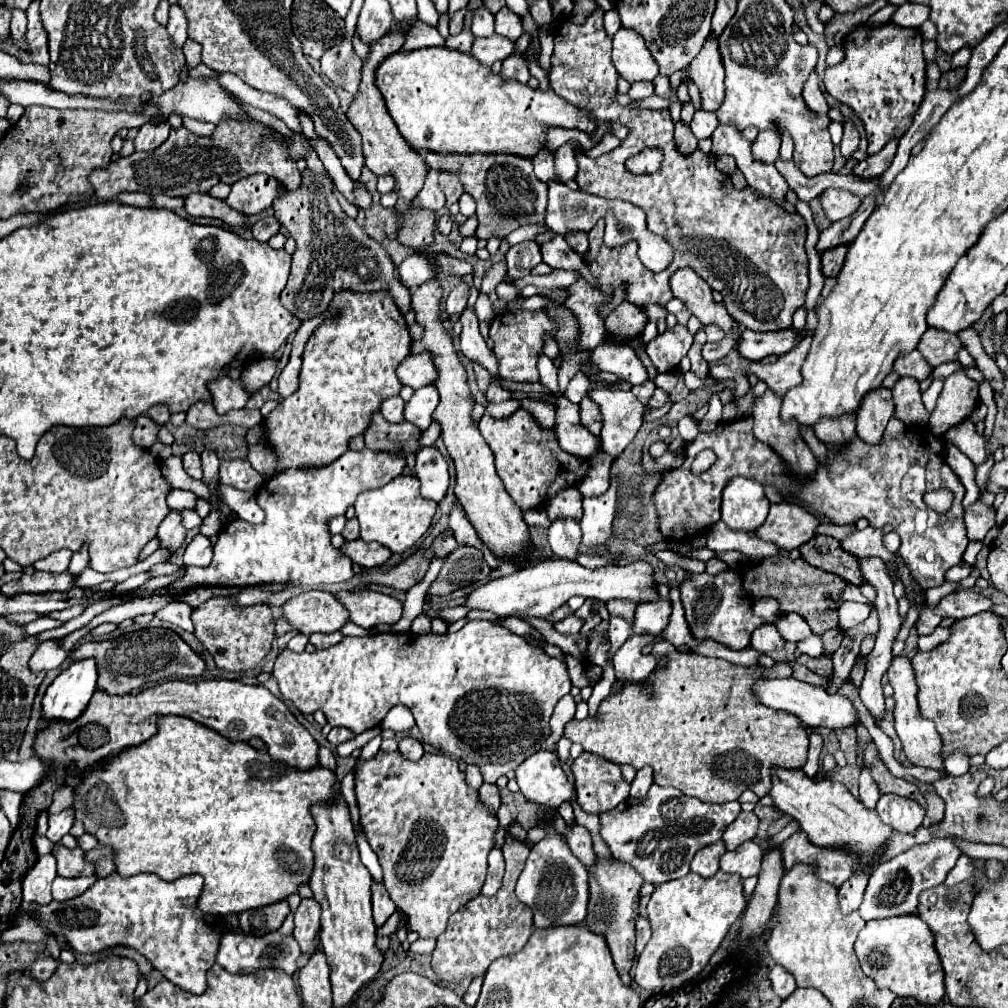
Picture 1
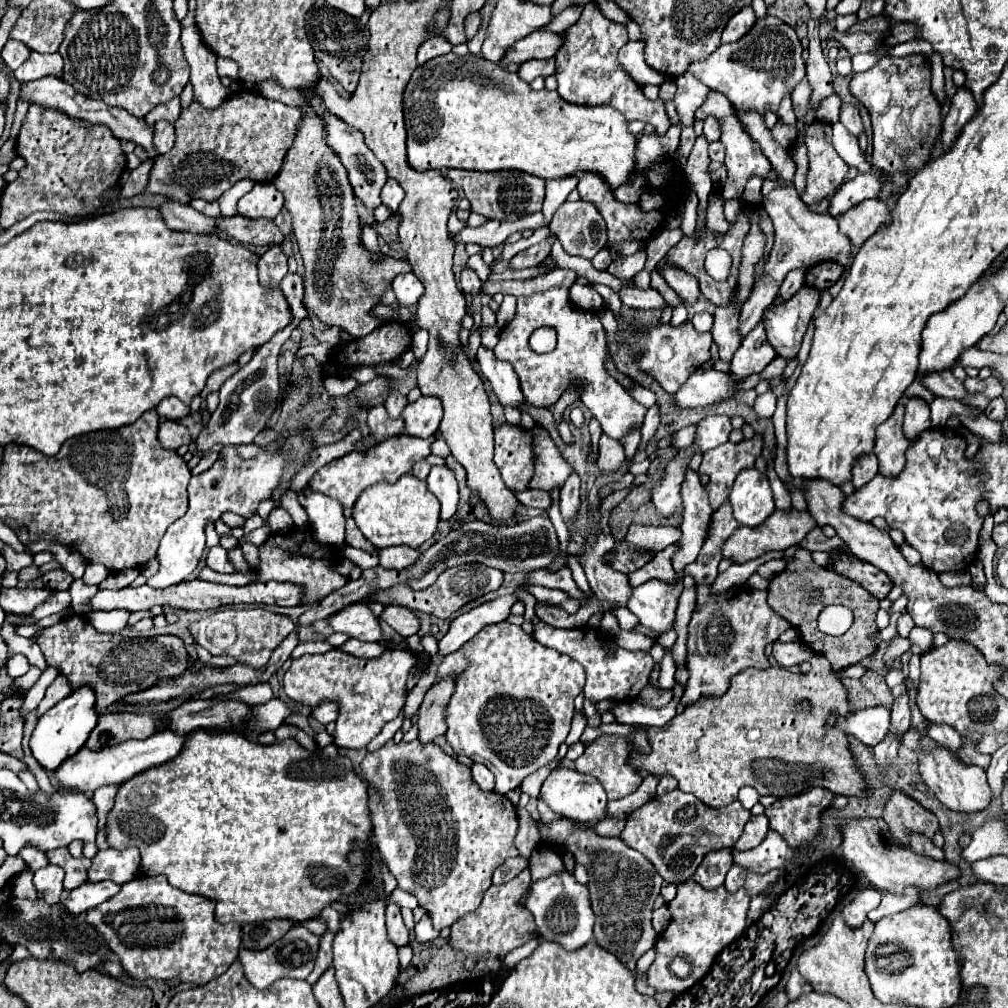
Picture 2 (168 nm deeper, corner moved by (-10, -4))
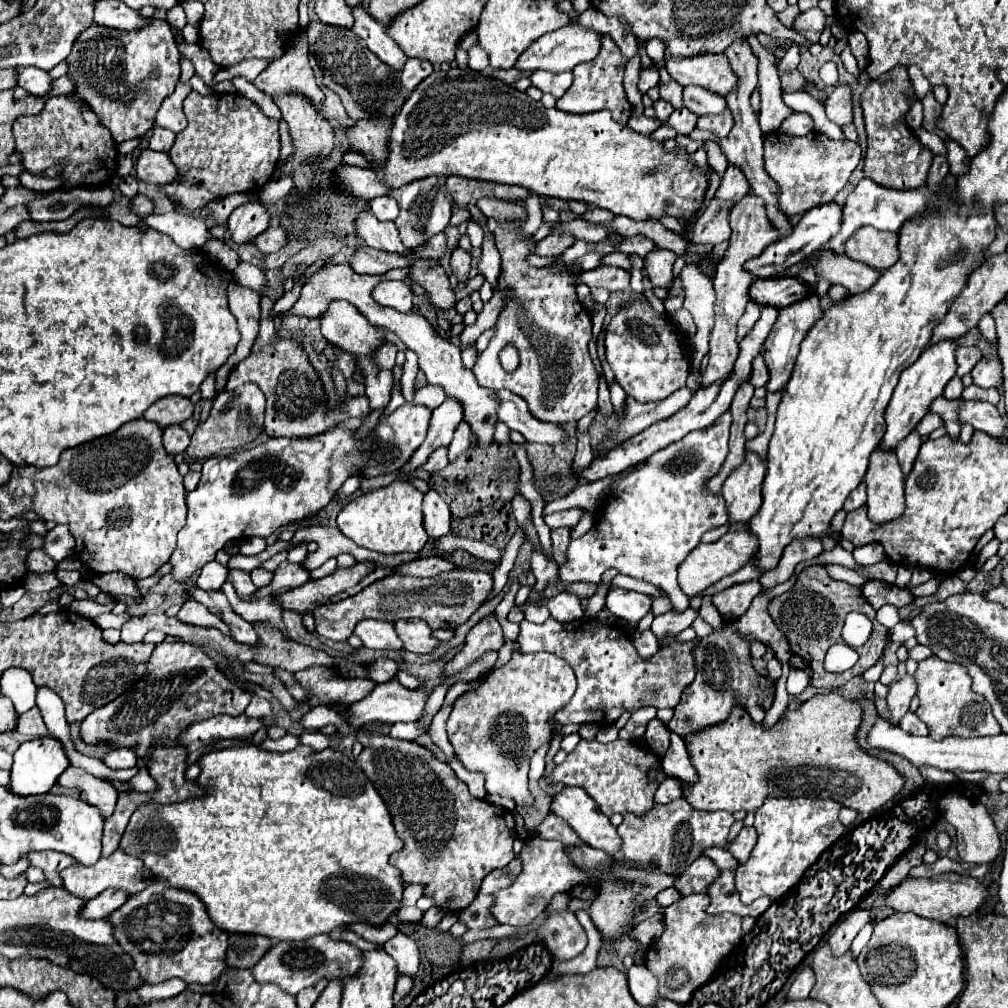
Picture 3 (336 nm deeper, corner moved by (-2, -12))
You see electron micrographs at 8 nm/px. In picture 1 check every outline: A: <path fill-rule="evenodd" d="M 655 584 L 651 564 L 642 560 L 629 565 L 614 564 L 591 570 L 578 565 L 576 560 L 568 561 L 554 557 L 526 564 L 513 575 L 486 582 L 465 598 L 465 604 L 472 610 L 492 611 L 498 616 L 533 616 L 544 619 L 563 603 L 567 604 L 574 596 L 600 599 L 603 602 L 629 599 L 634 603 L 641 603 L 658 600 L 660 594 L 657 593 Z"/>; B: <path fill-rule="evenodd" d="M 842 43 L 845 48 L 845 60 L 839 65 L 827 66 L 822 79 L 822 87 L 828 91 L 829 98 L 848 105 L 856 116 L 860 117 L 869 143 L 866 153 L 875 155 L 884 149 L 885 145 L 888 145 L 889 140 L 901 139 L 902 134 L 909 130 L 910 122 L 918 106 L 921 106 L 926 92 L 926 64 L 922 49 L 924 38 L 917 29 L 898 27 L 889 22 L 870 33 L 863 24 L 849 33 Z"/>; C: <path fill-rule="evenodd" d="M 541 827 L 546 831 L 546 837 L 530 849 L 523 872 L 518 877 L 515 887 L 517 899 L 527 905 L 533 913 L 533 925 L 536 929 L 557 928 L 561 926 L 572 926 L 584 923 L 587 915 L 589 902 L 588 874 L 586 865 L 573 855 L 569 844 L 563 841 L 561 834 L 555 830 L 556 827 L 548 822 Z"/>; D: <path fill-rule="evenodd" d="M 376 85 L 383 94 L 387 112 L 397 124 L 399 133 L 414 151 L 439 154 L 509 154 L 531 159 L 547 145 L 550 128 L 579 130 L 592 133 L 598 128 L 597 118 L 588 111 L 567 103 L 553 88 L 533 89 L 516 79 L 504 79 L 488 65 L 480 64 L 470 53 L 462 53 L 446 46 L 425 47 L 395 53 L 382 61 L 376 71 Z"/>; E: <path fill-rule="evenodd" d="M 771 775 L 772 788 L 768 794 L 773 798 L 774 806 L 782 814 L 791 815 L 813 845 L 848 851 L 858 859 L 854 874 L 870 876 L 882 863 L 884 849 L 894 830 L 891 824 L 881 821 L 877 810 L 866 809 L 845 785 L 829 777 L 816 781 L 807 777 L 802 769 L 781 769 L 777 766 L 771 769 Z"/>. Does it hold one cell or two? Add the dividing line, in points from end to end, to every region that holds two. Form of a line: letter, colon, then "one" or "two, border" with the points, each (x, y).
A: one
B: one
C: one
D: one
E: one

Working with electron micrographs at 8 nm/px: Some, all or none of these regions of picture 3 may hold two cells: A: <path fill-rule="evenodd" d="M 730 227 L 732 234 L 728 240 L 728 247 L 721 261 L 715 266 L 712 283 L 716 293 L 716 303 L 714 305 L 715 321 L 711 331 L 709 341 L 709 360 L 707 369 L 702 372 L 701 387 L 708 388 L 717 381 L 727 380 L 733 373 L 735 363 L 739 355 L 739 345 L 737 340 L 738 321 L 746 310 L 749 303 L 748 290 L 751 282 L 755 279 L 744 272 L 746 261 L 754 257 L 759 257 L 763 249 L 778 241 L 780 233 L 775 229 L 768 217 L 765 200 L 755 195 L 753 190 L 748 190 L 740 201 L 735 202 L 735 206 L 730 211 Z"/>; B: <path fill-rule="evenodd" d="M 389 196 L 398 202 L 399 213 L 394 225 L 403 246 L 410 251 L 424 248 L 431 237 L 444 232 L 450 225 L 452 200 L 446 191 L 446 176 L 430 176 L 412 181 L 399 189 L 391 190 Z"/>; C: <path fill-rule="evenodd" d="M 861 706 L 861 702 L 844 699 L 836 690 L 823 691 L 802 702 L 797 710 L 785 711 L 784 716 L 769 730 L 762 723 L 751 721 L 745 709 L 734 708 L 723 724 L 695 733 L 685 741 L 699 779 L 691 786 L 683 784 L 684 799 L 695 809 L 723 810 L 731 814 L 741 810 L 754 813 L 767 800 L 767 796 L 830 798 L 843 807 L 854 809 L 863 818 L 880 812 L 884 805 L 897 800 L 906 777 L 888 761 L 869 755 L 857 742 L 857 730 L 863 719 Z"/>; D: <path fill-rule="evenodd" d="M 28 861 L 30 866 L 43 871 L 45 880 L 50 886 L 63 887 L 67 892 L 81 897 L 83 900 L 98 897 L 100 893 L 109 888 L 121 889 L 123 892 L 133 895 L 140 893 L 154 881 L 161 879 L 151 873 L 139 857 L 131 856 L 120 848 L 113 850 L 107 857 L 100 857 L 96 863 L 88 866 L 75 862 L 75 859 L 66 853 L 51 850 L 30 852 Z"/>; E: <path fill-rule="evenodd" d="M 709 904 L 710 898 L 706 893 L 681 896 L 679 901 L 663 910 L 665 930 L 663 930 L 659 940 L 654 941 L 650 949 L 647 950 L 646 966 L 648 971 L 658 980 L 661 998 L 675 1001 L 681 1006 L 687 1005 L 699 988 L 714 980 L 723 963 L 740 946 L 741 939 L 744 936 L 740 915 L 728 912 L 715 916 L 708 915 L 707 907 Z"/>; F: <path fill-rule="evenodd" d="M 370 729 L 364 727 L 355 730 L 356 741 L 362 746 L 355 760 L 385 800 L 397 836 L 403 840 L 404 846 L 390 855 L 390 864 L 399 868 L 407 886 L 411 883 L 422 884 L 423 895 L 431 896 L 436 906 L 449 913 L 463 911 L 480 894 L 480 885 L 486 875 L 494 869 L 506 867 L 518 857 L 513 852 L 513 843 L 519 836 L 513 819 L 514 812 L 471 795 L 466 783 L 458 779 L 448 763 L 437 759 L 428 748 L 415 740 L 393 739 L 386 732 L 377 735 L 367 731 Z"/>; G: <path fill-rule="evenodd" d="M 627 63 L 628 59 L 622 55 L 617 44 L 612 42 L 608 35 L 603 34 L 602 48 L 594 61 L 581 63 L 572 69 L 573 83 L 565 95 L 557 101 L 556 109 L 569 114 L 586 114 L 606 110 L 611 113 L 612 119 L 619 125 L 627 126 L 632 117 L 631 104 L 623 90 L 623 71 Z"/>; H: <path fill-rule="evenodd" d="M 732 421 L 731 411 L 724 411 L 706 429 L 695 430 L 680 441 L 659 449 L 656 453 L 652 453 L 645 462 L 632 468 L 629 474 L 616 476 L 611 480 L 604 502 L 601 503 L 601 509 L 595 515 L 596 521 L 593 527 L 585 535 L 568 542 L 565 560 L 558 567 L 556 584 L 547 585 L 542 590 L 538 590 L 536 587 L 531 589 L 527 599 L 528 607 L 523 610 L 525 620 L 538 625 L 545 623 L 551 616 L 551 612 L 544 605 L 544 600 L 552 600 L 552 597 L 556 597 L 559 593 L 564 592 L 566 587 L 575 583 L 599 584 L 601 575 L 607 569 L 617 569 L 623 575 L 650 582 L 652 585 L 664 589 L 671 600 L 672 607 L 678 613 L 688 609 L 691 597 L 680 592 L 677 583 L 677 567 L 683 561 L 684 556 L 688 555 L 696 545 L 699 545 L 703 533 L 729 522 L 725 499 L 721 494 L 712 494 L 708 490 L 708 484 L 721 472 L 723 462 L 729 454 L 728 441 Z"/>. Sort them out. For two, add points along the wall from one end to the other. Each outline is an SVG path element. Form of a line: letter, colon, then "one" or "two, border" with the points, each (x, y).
A: one
B: one
C: one
D: two, border (75, 863), (66, 866), (59, 873), (62, 886)
E: one
F: one
G: one
H: one

